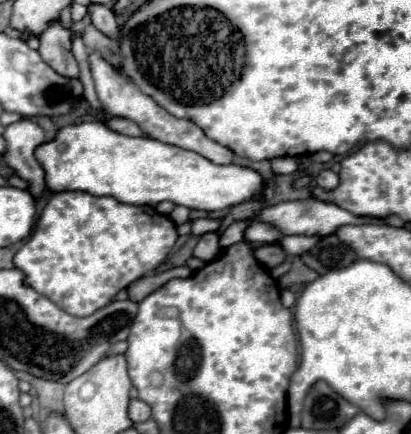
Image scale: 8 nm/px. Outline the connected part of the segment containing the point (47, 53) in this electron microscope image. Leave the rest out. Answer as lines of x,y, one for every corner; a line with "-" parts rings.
59,19
51,21
39,35
39,55
43,61
67,77
77,77
79,67
71,53
71,31

